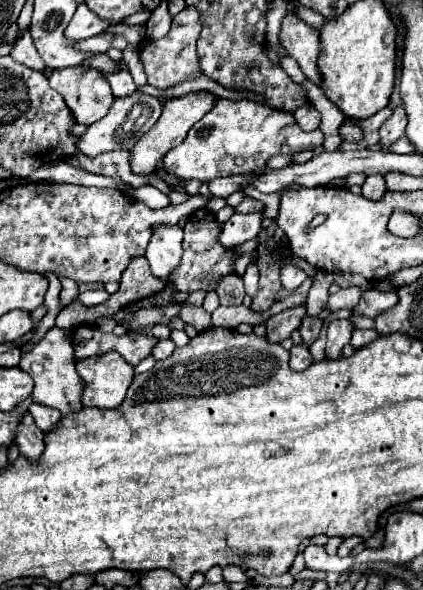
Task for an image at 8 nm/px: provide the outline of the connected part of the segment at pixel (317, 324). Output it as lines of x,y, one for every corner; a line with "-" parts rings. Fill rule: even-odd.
305,316
305,318
303,318
303,322
301,322
301,328
299,328
303,342
305,342
307,346
311,346
311,344
319,338
321,328
323,328
323,322
321,322
317,316
313,316
313,318

